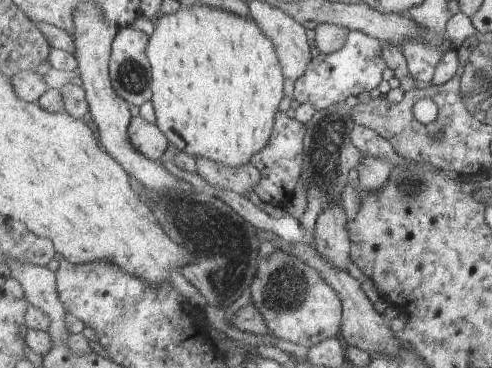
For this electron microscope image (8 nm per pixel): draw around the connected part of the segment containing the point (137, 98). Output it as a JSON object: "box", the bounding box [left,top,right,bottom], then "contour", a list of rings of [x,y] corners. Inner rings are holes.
{"box":[110,28,154,107],"contour":[[[122,28],[115,38],[110,59],[110,76],[116,92],[127,103],[141,107],[154,97],[154,71],[148,58],[150,37],[133,28]]]}

